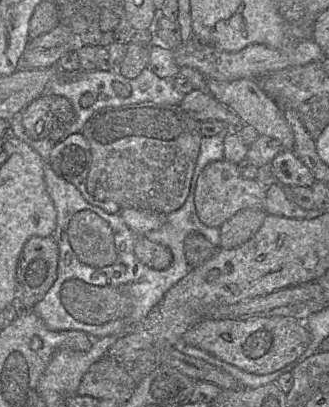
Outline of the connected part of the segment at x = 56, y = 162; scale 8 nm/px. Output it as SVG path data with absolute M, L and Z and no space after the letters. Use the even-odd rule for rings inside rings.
M82 132L71 134L54 143L47 162L59 177L73 184L88 203L100 207L109 214L116 214L121 211L121 207L116 202L97 200L86 189L91 152Z

